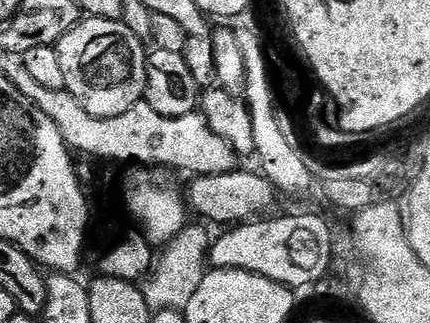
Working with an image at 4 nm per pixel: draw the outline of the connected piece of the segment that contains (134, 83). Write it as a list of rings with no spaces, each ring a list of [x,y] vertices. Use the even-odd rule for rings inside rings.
[[[84,18],[57,45],[61,57],[61,70],[65,73],[65,89],[84,109],[93,117],[117,117],[133,105],[137,105],[143,99],[143,90],[147,80],[147,56],[149,54],[144,40],[138,39],[133,33],[129,33],[119,19],[92,19]]]

